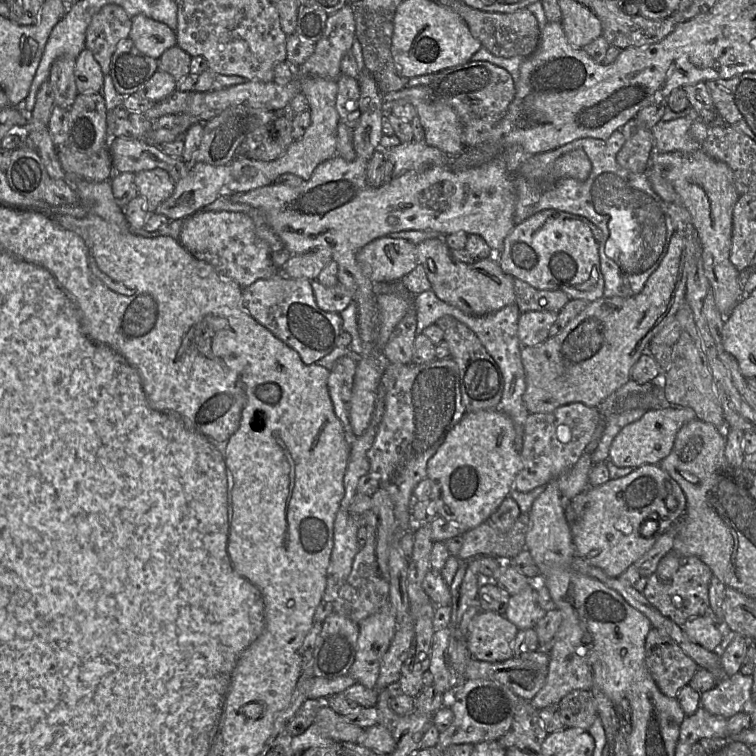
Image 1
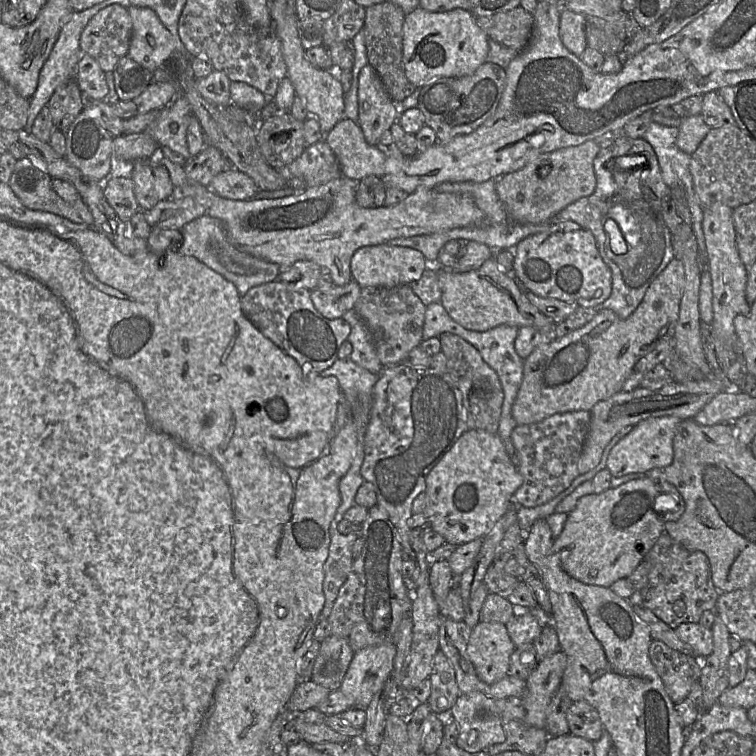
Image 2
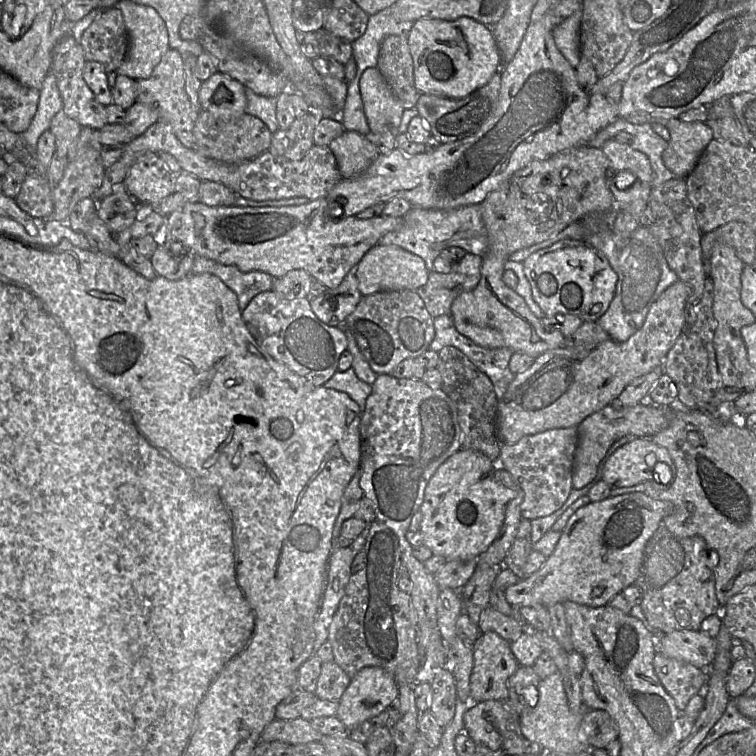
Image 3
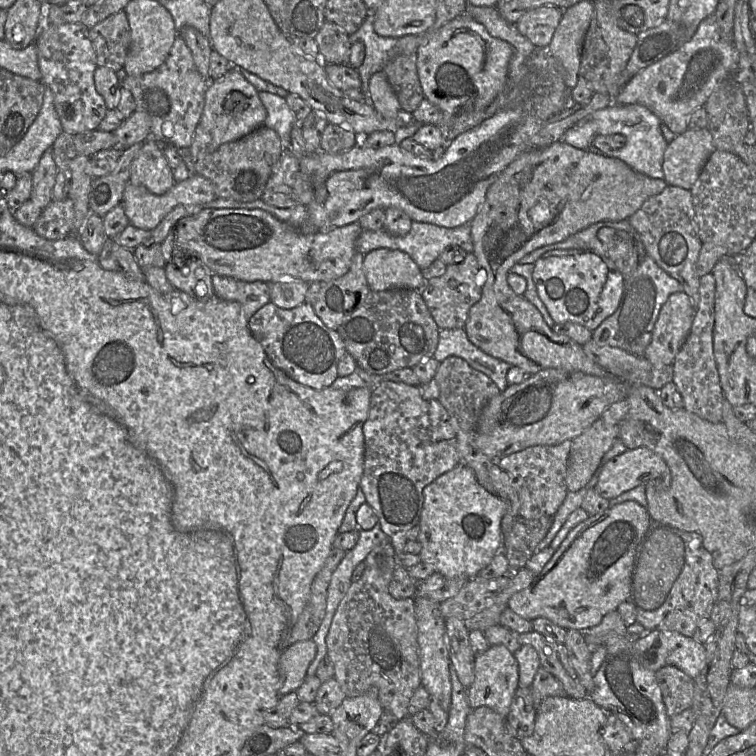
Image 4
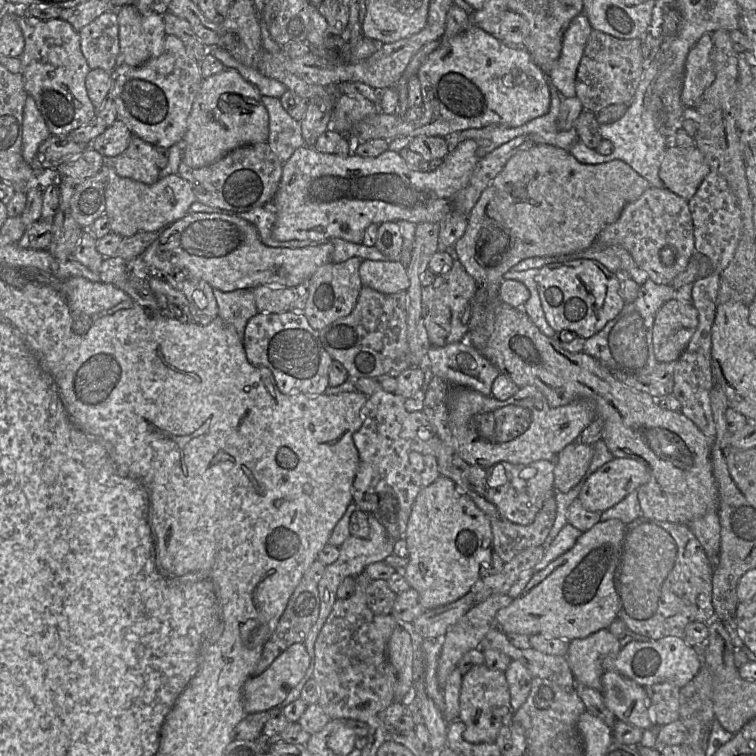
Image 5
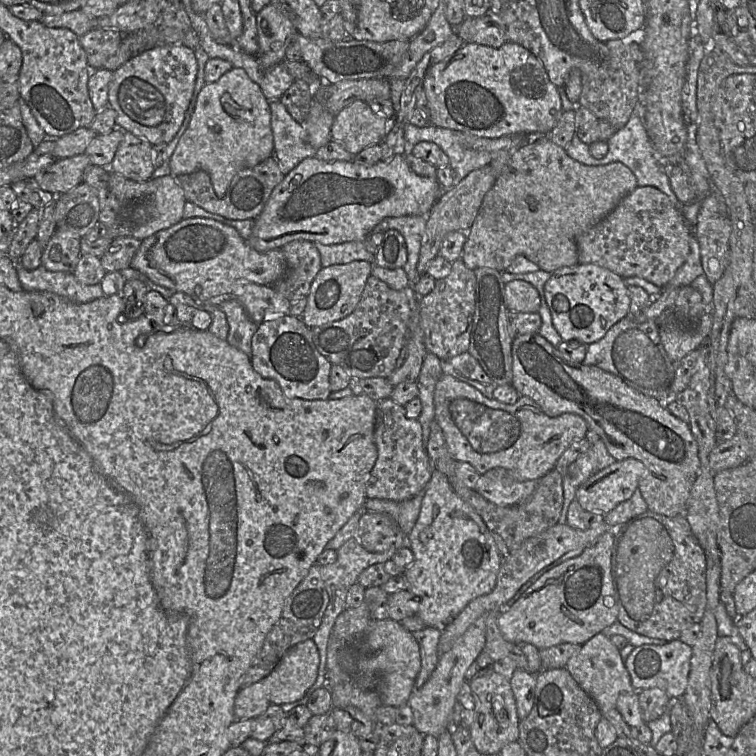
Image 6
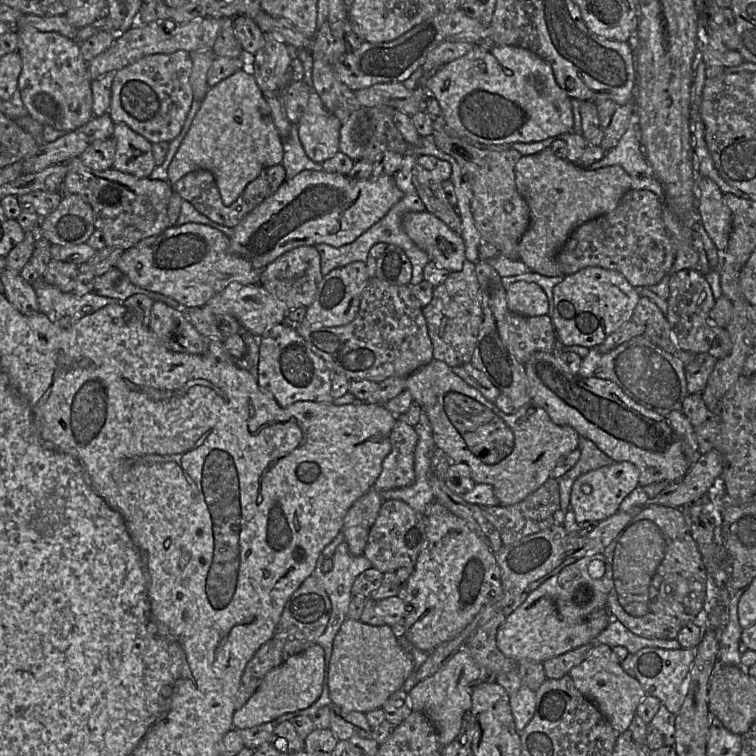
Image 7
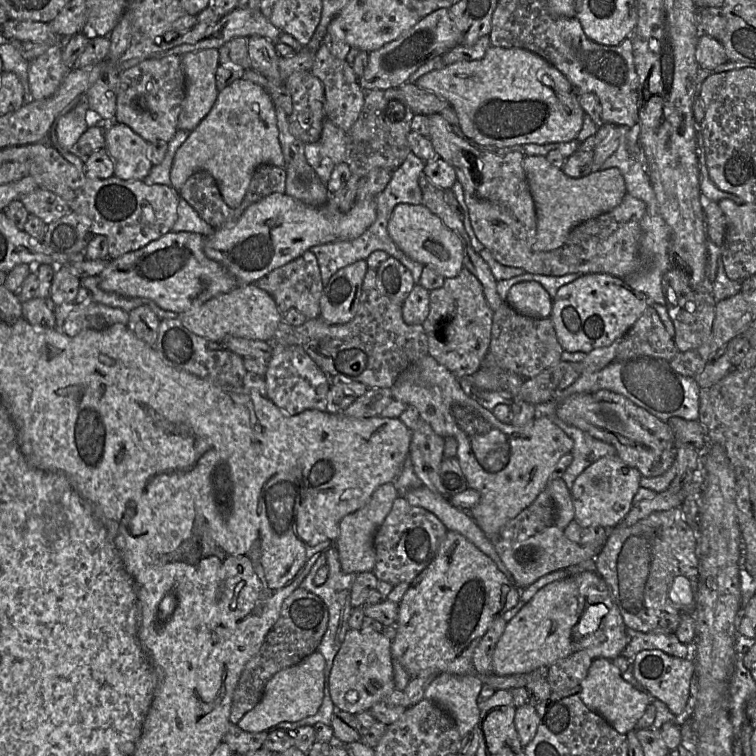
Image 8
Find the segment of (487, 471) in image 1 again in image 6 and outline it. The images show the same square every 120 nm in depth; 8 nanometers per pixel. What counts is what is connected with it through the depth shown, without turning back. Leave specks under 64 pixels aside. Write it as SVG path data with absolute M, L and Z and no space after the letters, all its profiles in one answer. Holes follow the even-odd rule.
M437 469L425 487L420 514L408 539L414 558L404 572L407 590L419 599L416 615L426 627L443 630L473 599L494 589L500 562L492 533Z

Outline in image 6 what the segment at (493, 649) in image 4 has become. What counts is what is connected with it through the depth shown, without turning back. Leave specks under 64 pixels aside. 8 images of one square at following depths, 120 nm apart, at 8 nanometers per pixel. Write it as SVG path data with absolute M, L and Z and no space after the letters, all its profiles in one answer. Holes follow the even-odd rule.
M489 667L469 680L469 686L474 703L473 721L469 728L471 740L481 754L500 753L505 745L519 739L520 720L510 681Z

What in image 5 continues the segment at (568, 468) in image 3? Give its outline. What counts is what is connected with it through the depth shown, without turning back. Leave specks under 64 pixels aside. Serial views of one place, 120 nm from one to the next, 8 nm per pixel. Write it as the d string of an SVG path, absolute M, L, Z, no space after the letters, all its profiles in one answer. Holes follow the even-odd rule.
M539 460L527 465L500 462L487 469L488 488L485 498L493 503L510 521L530 524L542 508L544 501L555 495L554 460Z

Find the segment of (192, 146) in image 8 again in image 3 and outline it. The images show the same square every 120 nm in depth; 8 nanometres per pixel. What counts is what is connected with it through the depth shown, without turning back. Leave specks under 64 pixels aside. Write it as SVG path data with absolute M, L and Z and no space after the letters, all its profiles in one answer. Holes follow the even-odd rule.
M218 72L202 82L201 110L221 119L236 119L246 113L246 87L225 73Z

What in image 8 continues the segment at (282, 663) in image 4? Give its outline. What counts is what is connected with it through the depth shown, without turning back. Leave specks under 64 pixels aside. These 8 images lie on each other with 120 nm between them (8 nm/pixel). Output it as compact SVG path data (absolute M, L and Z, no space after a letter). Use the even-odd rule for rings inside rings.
M314 651L298 664L282 669L266 683L259 703L248 711L237 726L247 732L262 732L281 722L295 722L317 713L324 696L325 658Z

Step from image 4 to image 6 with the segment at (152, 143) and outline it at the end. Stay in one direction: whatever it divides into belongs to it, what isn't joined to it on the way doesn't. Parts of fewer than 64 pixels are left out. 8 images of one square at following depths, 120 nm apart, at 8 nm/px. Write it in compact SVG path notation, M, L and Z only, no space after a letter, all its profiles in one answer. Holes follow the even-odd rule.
M124 132L109 169L135 182L150 180L155 170L153 146L130 132Z

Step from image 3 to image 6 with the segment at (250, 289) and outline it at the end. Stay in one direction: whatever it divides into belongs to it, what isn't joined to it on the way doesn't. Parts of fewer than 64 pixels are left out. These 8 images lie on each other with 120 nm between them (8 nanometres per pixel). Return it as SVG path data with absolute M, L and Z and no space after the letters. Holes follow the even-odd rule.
M233 296L217 300L217 304L225 314L229 325L228 343L250 358L252 337L258 325L249 318L242 304Z

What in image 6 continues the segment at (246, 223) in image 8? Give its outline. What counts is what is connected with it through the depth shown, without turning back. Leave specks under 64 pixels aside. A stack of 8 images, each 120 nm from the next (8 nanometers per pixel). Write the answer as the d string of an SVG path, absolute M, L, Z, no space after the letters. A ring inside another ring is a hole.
M395 155L374 165L308 157L273 189L262 212L254 219L251 236L246 241L258 252L281 249L298 240L325 245L365 241L366 249L376 255L377 247L368 237L382 220L428 215L442 191L437 179L414 173L404 155Z

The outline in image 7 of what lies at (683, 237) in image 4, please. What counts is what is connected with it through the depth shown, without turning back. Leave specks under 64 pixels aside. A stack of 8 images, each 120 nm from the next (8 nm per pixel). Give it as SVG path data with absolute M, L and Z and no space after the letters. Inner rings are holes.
M630 189L611 212L577 227L557 253L555 262L562 275L574 274L586 267L602 267L621 273L635 288L658 284L675 261L675 247L663 221L662 204L649 190Z

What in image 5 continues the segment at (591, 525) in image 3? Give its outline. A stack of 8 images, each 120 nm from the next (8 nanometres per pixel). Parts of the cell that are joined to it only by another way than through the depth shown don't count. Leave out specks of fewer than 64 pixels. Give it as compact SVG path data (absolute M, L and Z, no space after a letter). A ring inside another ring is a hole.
M609 519L600 521L595 524L591 529L585 531L577 539L575 545L566 553L559 556L552 561L546 568L538 572L529 581L525 589L513 599L513 601L506 608L500 609L495 617L496 622L501 626L501 629L508 634L521 634L532 636L536 634L543 635L547 638L559 638L564 640L583 639L589 635L601 630L608 629L612 622L618 618L618 612L620 610L620 598L616 590L615 585L615 573L622 555L624 539L626 535L627 525L618 519Z

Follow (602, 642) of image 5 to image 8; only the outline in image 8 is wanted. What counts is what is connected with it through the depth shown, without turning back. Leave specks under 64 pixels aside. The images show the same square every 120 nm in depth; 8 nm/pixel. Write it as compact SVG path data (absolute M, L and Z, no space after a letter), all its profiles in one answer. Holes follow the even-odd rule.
M606 658L592 660L587 676L580 683L580 697L591 711L599 714L620 734L636 729L638 720L650 704L648 694L627 683L612 661Z

